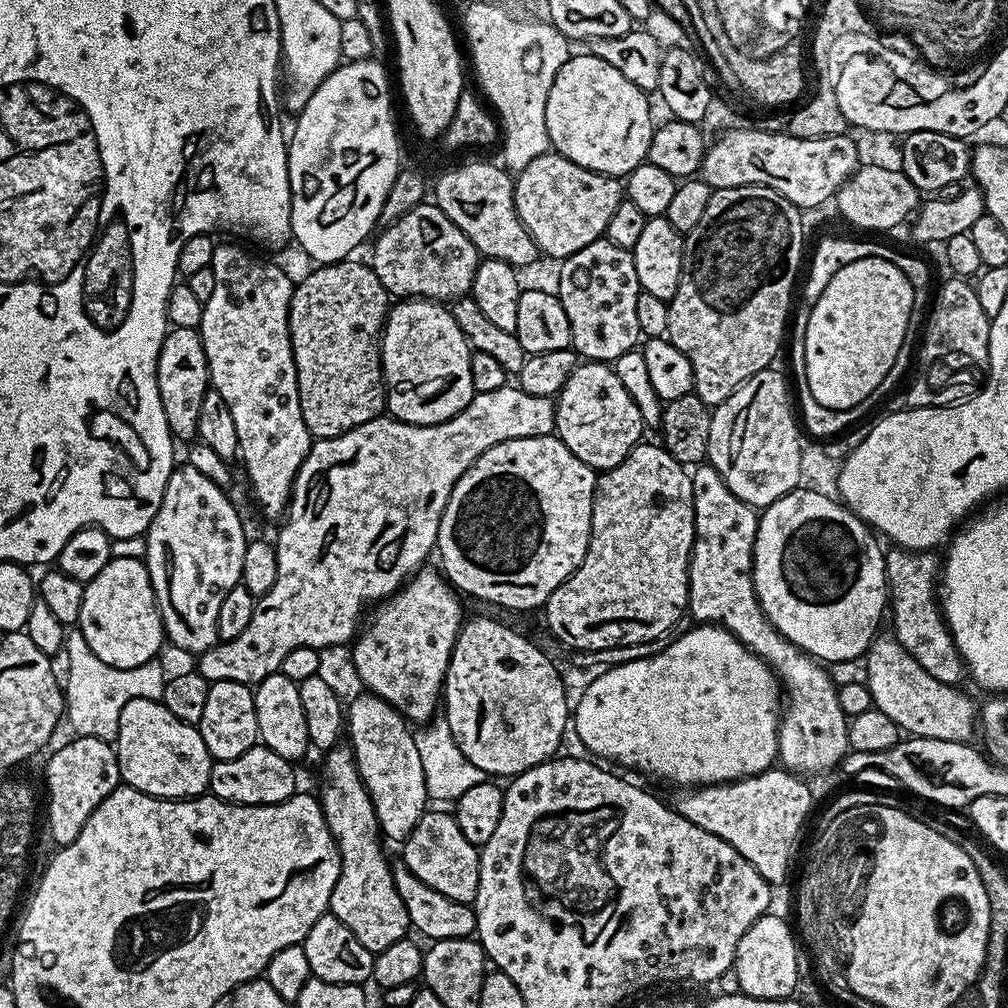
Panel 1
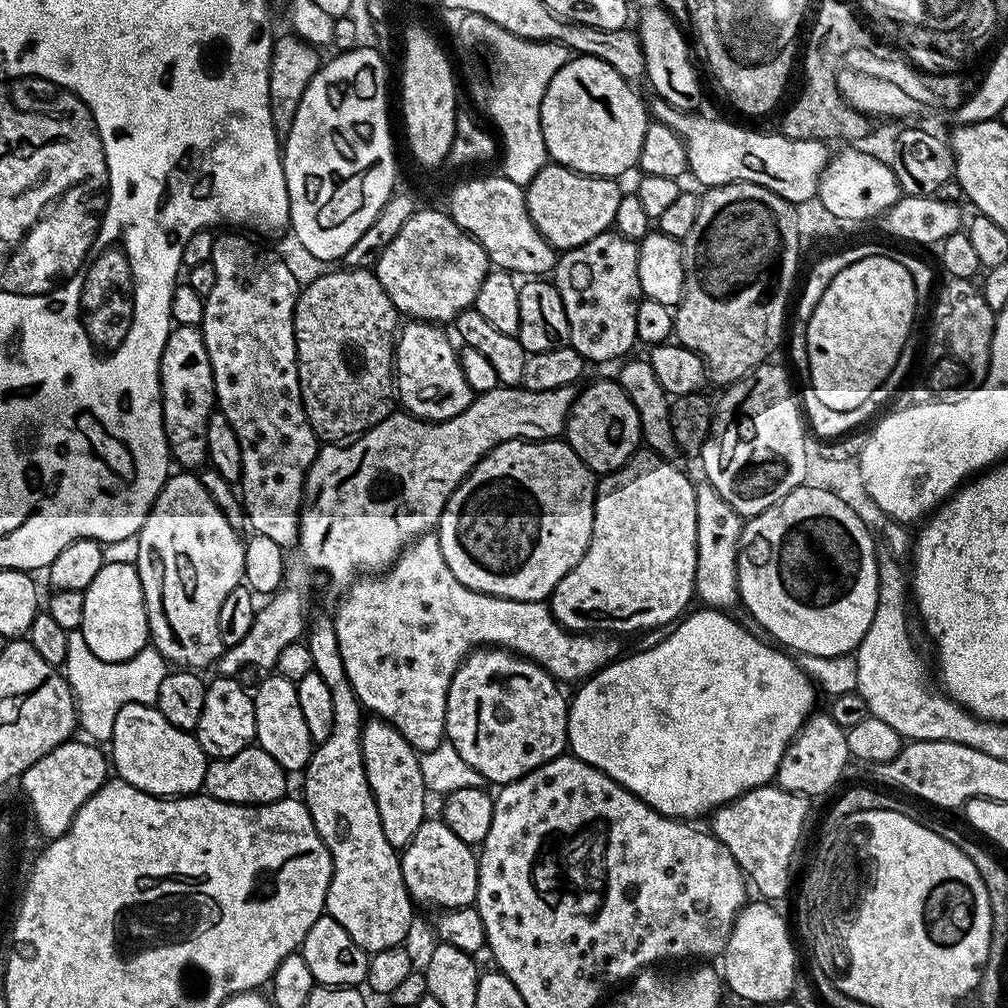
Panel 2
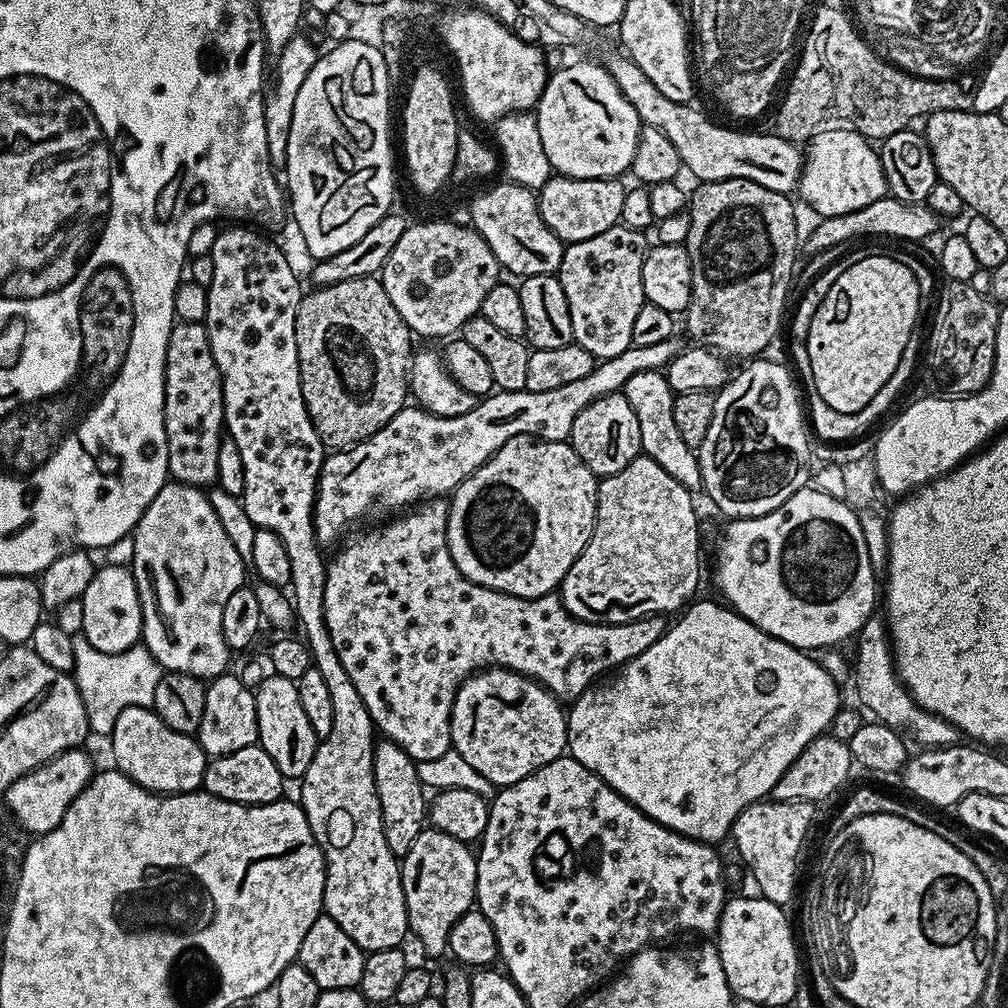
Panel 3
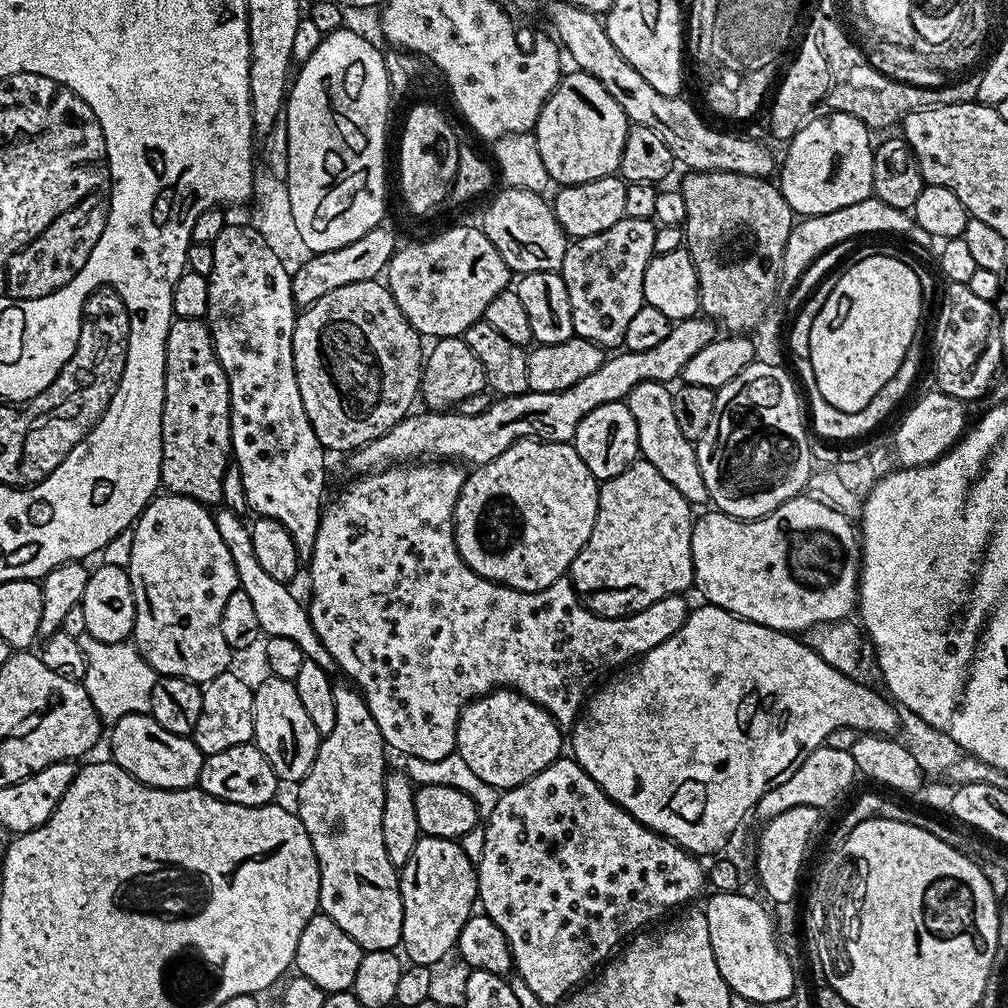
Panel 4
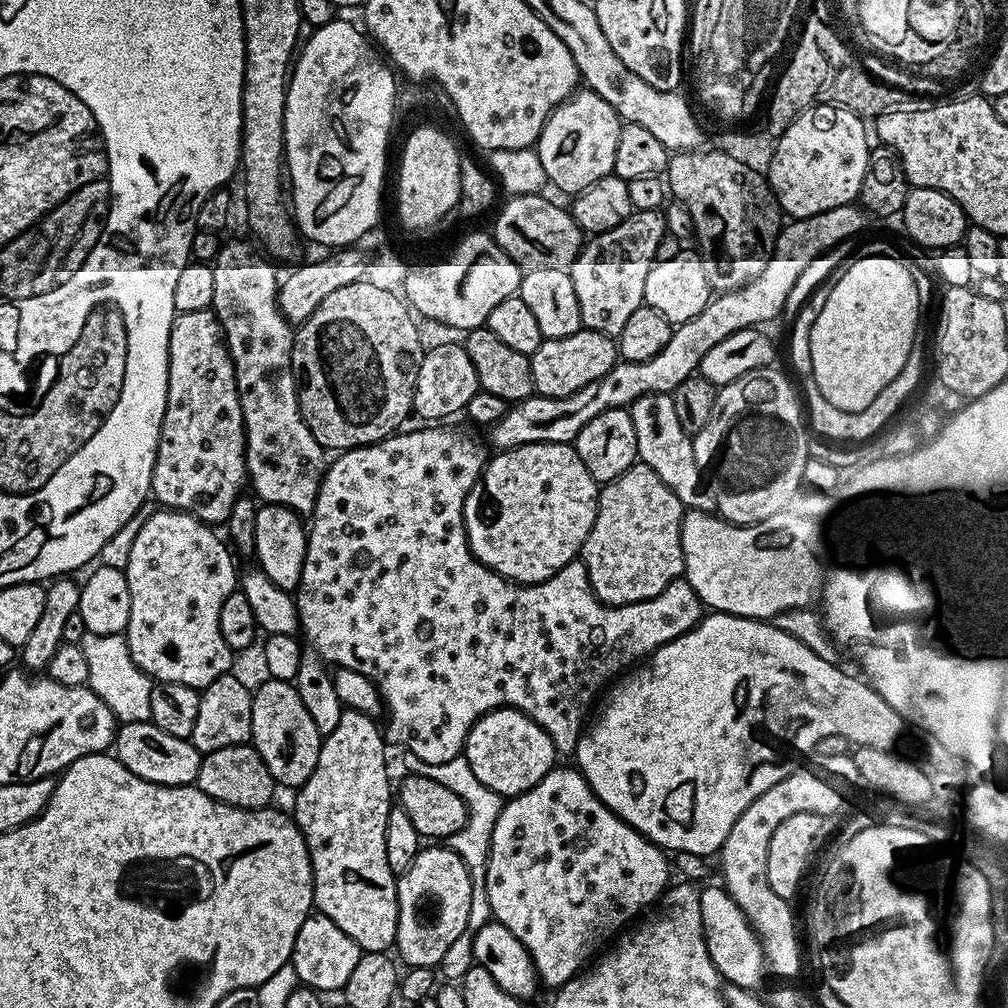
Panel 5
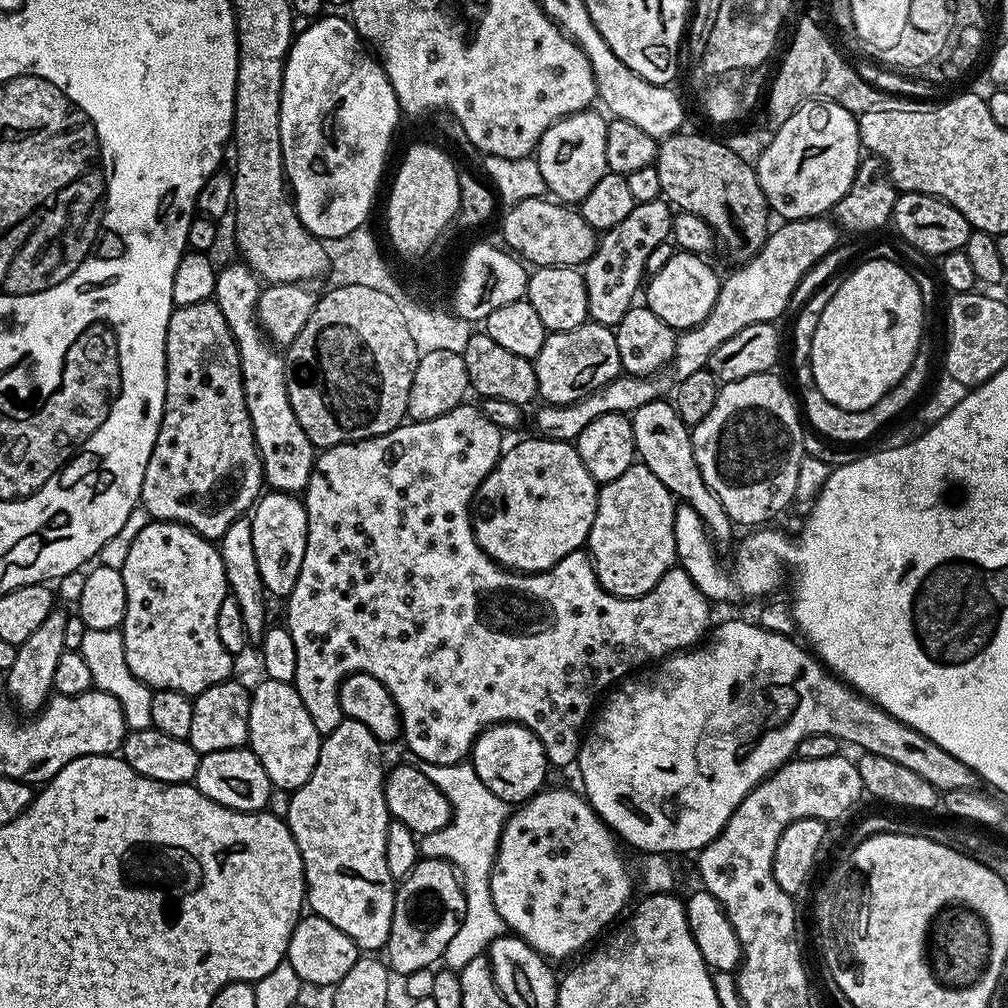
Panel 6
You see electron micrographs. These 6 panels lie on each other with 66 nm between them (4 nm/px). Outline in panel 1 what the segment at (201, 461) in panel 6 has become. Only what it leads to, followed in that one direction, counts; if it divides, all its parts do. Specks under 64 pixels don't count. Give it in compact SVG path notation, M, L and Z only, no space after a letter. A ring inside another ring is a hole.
M172 328L164 333L160 357L156 363L156 381L158 394L162 398L162 410L166 414L168 429L173 437L177 441L195 441L202 398L210 391L206 350L202 346L202 338L197 329Z

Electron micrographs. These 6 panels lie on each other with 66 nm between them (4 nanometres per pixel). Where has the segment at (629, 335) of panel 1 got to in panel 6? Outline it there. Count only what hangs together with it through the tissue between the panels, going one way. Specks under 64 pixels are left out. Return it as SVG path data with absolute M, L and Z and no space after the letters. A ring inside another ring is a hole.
M667 200L642 202L636 204L618 226L607 229L597 239L594 254L582 265L591 323L615 326L626 310L633 308L635 300L632 299L646 280L646 258L650 258L650 253L671 237L673 219L674 208Z

